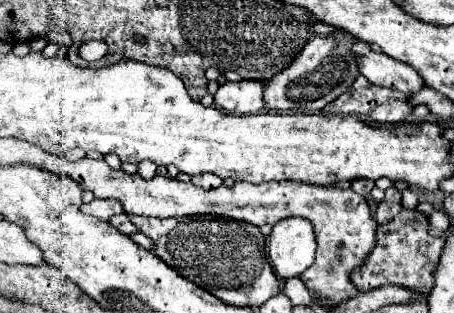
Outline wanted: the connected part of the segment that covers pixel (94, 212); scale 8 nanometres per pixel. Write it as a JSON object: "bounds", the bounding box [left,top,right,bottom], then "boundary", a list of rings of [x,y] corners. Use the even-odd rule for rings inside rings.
{"bounds":[81,198,123,220],"boundary":[[[95,198],[93,202],[83,204],[81,212],[91,214],[91,216],[95,216],[95,218],[99,218],[99,220],[109,220],[109,218],[113,218],[115,214],[123,212],[123,206],[121,206],[119,202],[115,202],[115,200],[101,200],[101,198]]]}

